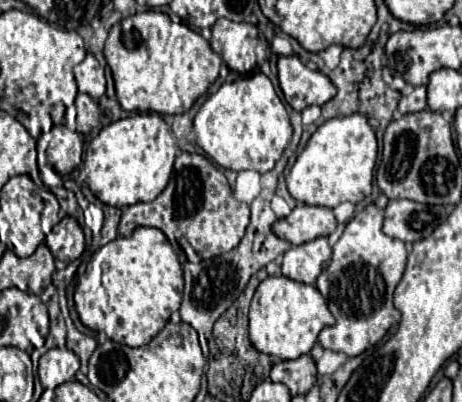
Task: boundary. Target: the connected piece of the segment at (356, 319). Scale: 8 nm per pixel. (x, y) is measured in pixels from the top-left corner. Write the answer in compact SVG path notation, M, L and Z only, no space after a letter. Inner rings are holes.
M368 204L358 212L334 244L330 266L318 276L316 288L326 298L328 308L336 318L336 324L324 328L318 336L320 346L326 350L358 356L378 344L392 324L400 322L400 312L392 304L392 294L402 280L408 248L402 240L394 240L382 232L382 220L384 210L374 204Z

